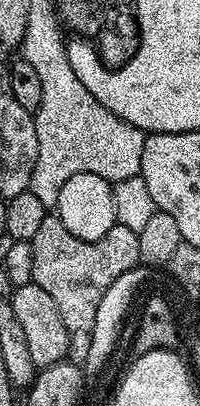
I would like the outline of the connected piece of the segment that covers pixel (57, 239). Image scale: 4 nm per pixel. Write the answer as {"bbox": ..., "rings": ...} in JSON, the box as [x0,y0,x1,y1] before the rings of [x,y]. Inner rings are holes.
{"bbox":[30,214,141,353],"rings":[[[48,214],[30,243],[34,254],[32,283],[42,286],[54,298],[58,314],[66,322],[71,351],[83,353],[94,330],[102,296],[122,274],[141,263],[140,237],[129,226],[116,223],[97,241],[83,241],[70,234],[56,214]]]}

